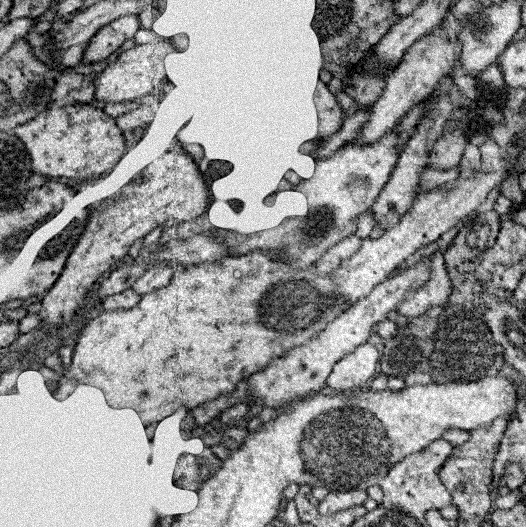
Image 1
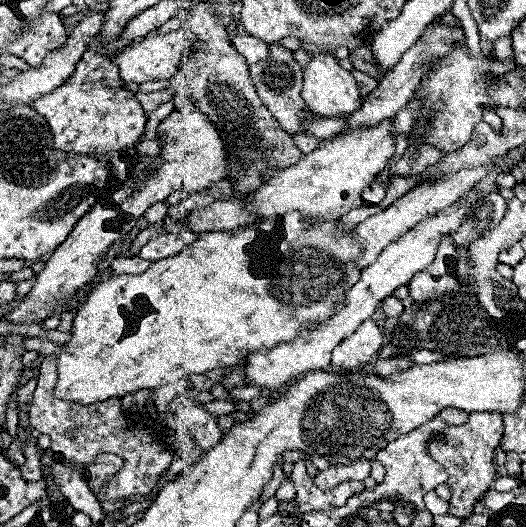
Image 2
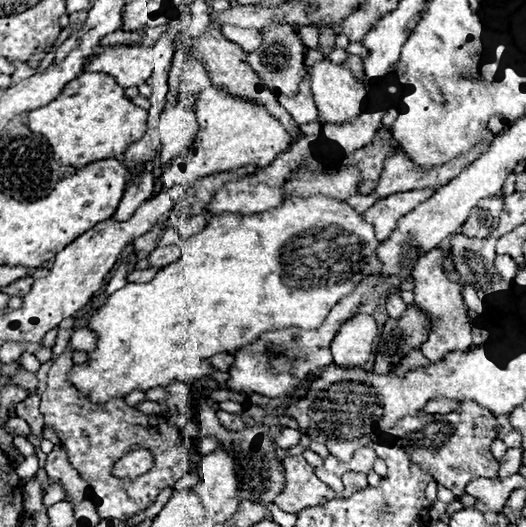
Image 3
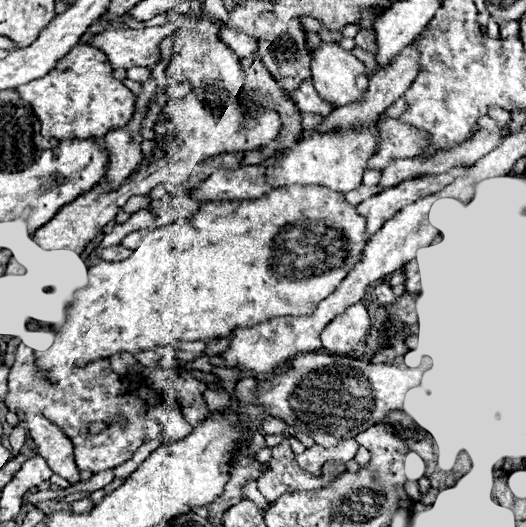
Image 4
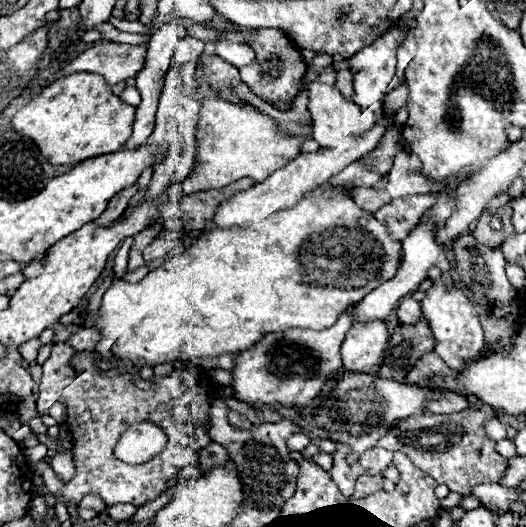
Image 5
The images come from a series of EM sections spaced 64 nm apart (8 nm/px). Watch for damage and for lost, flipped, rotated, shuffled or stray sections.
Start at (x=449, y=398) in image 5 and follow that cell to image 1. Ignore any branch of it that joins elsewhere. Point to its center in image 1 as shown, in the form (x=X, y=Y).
(x=457, y=436)

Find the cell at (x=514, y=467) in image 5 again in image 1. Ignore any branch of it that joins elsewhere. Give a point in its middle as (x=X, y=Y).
(x=515, y=478)

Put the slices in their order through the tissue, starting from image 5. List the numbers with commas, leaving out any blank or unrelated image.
5, 3, 4, 2, 1

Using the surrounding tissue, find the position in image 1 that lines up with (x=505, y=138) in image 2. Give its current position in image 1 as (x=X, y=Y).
(x=498, y=162)

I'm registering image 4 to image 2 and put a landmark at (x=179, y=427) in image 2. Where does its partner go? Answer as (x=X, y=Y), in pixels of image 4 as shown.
(x=163, y=397)

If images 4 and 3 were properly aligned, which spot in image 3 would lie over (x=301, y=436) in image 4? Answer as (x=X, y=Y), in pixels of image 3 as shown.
(x=317, y=448)

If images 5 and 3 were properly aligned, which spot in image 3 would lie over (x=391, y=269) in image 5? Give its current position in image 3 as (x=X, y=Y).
(x=381, y=267)

